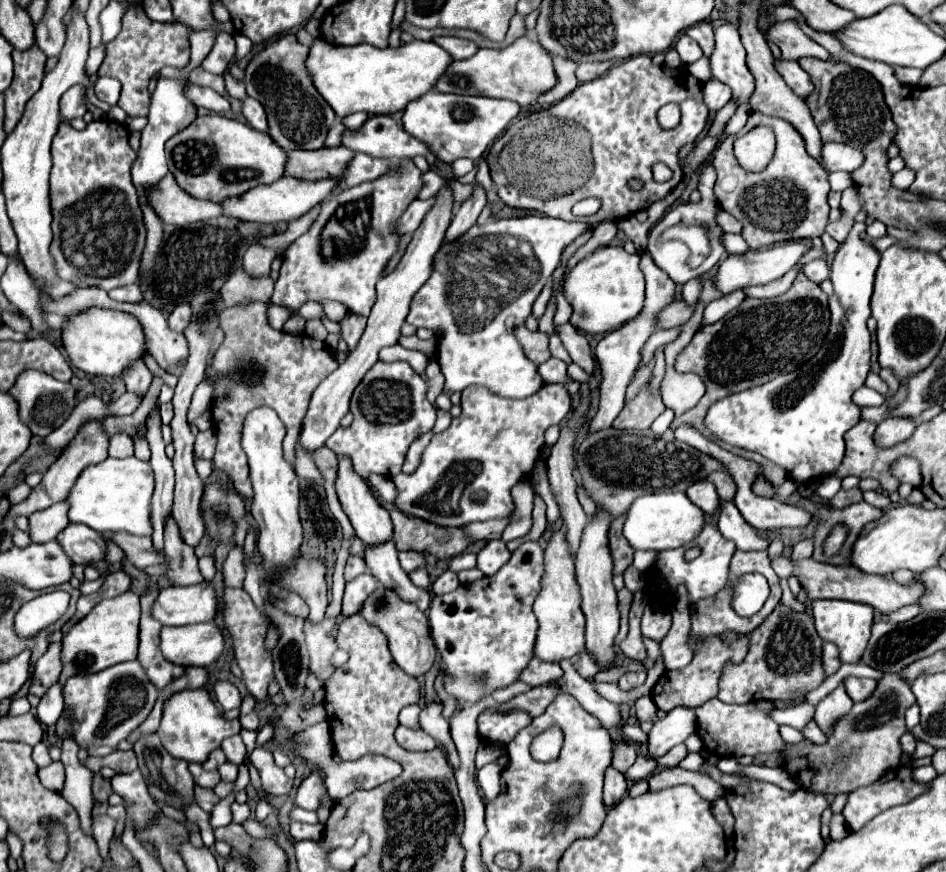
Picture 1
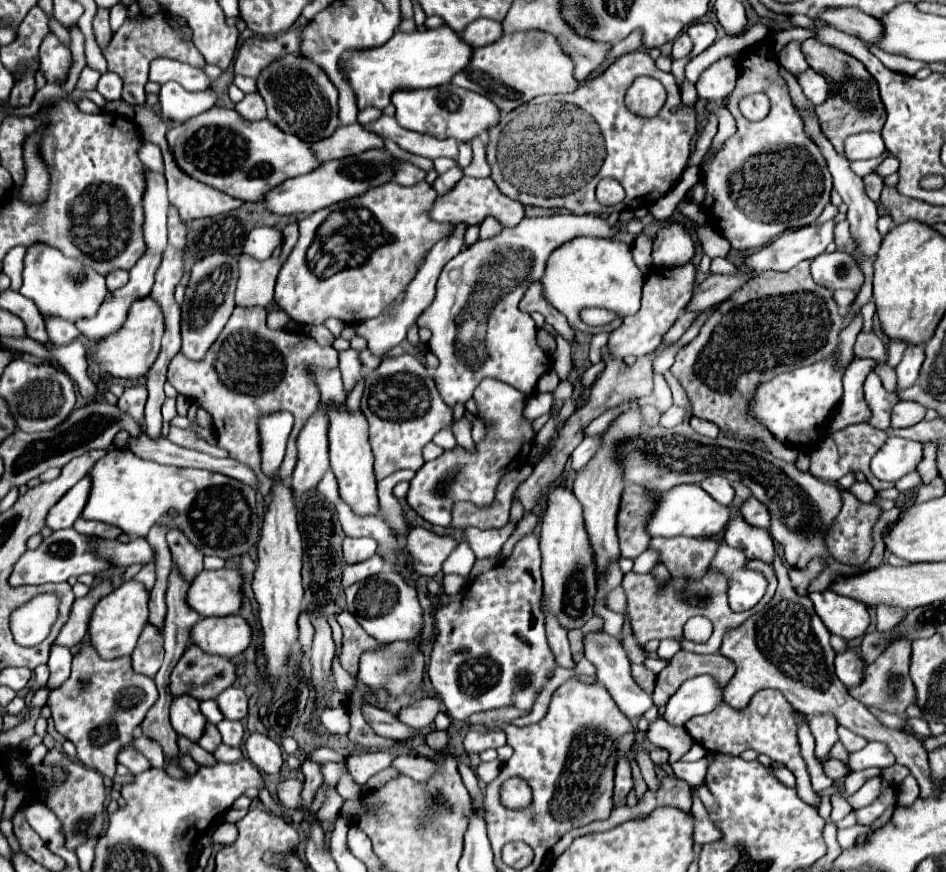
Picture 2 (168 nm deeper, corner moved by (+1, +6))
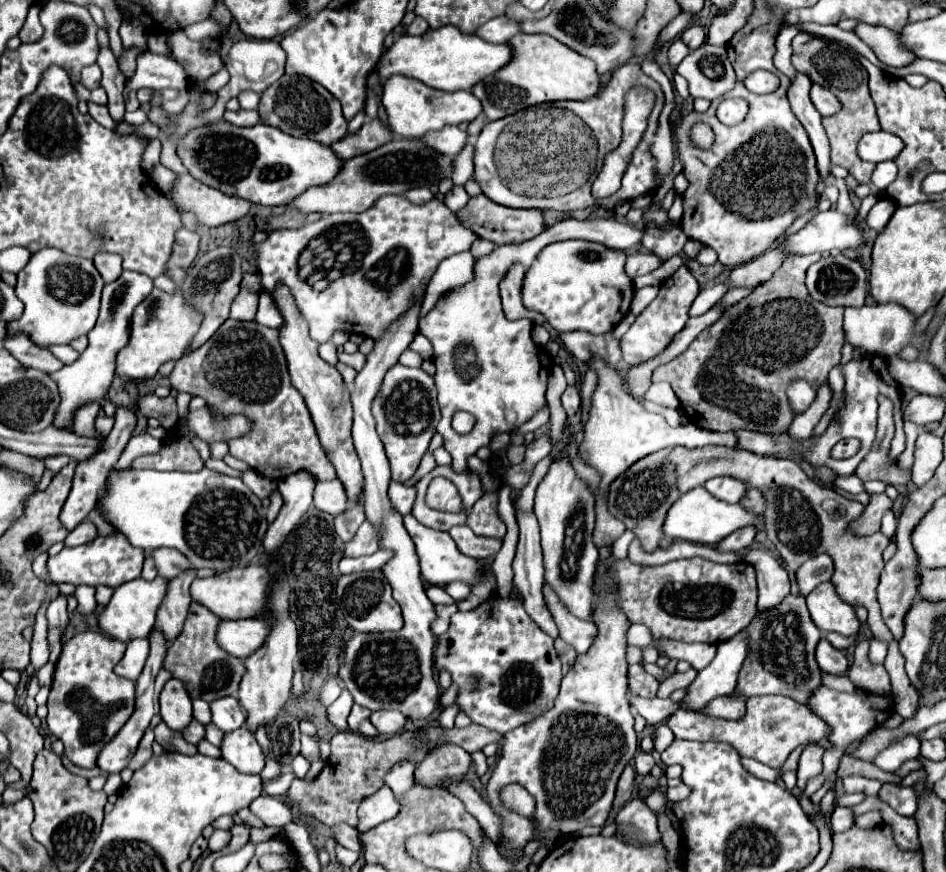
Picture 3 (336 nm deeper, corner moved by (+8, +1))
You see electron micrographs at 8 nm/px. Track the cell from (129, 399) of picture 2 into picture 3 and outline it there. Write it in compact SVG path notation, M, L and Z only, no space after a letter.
M120 407L120 409L116 409L114 419L116 419L114 429L112 429L110 435L104 439L104 443L100 445L100 449L98 449L92 457L80 461L78 467L76 467L72 491L70 491L70 495L68 495L68 499L66 499L66 505L64 505L62 513L60 513L60 521L64 523L64 527L66 527L68 531L72 531L72 527L76 527L78 523L82 523L82 521L88 517L88 513L96 507L98 495L100 495L100 491L102 491L102 487L104 487L104 483L106 483L108 473L112 471L112 467L114 467L116 461L120 459L120 455L122 455L122 451L124 451L128 439L132 437L132 431L134 431L134 427L136 427L136 415L134 415L134 411L130 411L130 409L126 409L126 407Z

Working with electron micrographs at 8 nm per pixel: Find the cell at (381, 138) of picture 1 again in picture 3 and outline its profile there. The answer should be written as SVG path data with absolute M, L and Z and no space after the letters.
M446 125L442 131L428 133L422 139L424 143L432 143L432 147L444 155L458 155L468 143L468 131L460 129L458 125Z

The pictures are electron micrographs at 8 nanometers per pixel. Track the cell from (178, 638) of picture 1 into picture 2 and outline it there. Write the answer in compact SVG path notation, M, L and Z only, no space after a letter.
M241 616L201 618L191 626L189 636L195 646L207 654L235 658L251 644L251 626Z

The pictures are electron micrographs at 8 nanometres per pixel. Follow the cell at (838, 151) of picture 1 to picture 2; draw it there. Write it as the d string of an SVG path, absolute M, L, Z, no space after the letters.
M871 132L853 134L845 140L843 146L845 146L845 156L847 158L859 158L859 160L875 158L885 150L881 134L871 134Z

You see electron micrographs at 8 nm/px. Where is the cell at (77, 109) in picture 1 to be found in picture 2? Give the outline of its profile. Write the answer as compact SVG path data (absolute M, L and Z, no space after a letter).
M83 68L81 76L79 76L79 80L77 80L77 90L85 90L85 92L95 90L99 76L101 76L101 74L95 72L95 70L91 70L91 68Z

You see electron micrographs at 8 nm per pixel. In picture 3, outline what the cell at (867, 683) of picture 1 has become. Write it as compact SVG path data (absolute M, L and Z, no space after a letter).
M820 639L820 643L816 645L816 661L818 661L820 669L826 673L842 675L848 671L848 661L846 661L844 653L838 651L836 647L832 647L826 639Z

